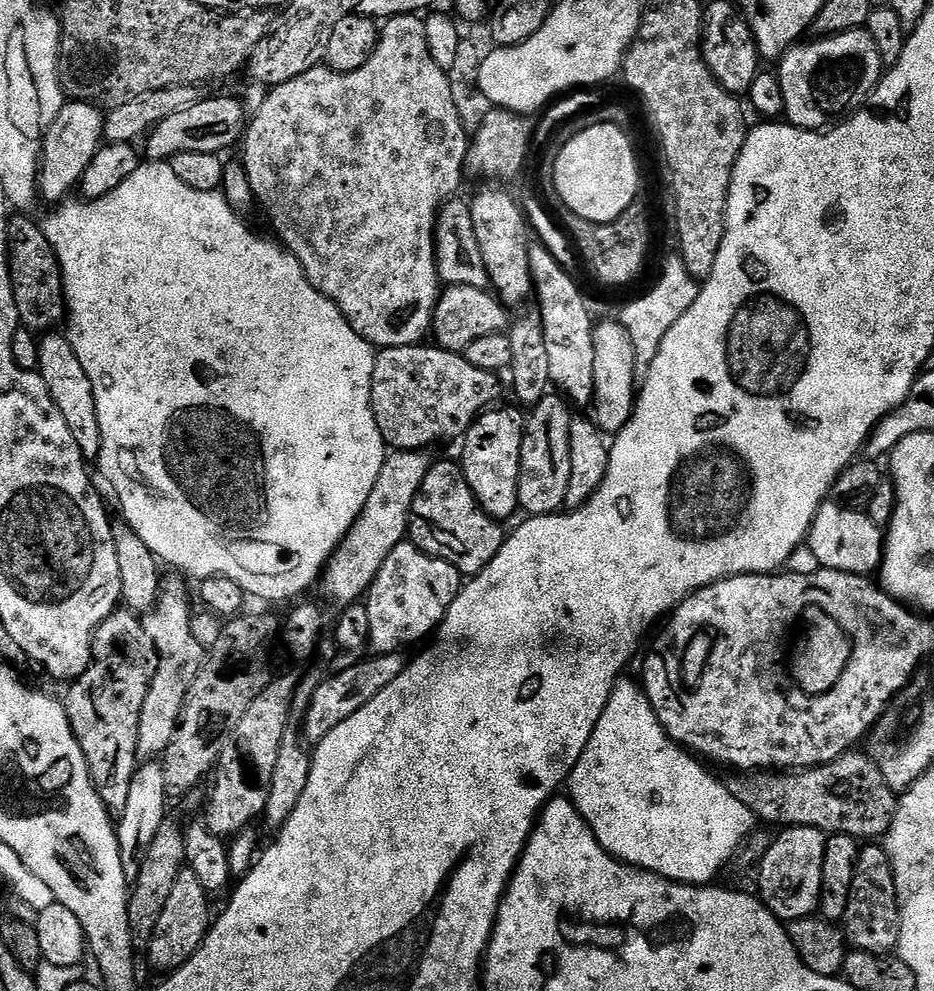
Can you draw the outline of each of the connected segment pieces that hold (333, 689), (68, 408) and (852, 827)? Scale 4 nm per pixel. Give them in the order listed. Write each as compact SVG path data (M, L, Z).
M387 652L385 656L369 655L367 658L357 660L356 663L341 667L337 676L332 676L329 680L323 679L316 693L312 696L312 701L306 706L308 717L304 720L304 732L312 739L312 742L319 742L334 730L334 726L346 722L350 714L358 714L370 698L378 698L398 674L402 674L406 667L406 660L403 660L400 652Z
M53 330L39 341L40 346L40 377L46 382L50 394L56 399L56 405L62 410L70 430L74 434L74 442L82 450L85 461L92 462L100 455L100 427L98 426L98 410L94 402L94 386L90 382L87 368L78 362L78 354L74 350L71 339L66 335L59 336Z
M861 750L844 752L834 762L820 764L817 768L799 770L757 770L747 777L742 799L757 817L779 826L816 828L825 834L840 833L855 836L860 842L876 842L887 837L894 822L897 793L888 785L879 763L871 760Z

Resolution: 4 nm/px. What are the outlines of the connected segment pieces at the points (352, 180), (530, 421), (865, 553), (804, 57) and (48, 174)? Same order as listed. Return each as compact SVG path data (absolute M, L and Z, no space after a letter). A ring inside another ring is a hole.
M413 14L411 16L393 16L383 25L382 35L379 44L376 45L376 50L370 62L366 62L366 66L361 68L353 68L351 70L333 70L327 66L321 66L310 70L306 74L302 74L298 78L294 78L285 84L275 85L269 91L268 97L262 102L260 108L255 109L254 115L251 117L250 123L242 137L242 147L244 146L244 157L242 163L244 165L244 172L248 175L248 181L252 186L252 193L254 195L255 203L261 204L264 207L266 215L272 219L274 227L280 231L278 235L279 243L283 244L294 258L298 258L298 262L306 270L306 274L310 278L310 282L317 288L324 296L328 296L335 302L342 310L344 317L350 322L350 326L354 326L354 330L368 340L368 343L375 346L377 349L382 348L401 348L407 344L419 344L432 331L432 319L436 313L436 304L440 301L440 293L442 291L442 281L438 274L438 266L436 265L436 221L440 215L440 210L444 204L453 199L457 195L456 192L460 188L460 183L464 180L464 168L466 172L466 165L470 160L470 136L463 128L462 119L459 117L458 109L454 106L454 97L451 94L451 81L449 80L449 73L440 68L438 62L432 57L432 50L428 45L428 32L425 21L419 15Z
M549 394L531 409L527 417L520 459L520 508L526 510L528 516L551 516L565 507L566 490L570 486L570 430L574 419L571 410L569 401L563 395Z
M825 502L821 504L809 532L808 547L814 550L821 567L838 570L839 572L852 572L856 576L868 576L872 574L875 568L877 571L878 566L883 565L884 562L884 536L878 534L872 540L872 531L877 531L878 525L863 511L845 506L840 502L832 503Z
M855 28L837 36L816 38L813 41L813 44L797 43L789 48L779 61L778 75L784 99L784 116L787 123L795 128L827 130L847 120L849 116L869 103L876 85L880 83L886 65L874 38L864 28Z
M73 99L54 118L42 141L42 155L38 173L38 192L56 202L63 201L71 188L75 189L84 177L86 166L94 162L94 154L104 140L105 113L99 112L95 103ZM68 192L68 193L67 193Z

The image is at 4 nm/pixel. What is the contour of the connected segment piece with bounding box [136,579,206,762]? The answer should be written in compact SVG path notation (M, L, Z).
M165 579L162 584L160 598L155 608L147 617L146 627L160 654L158 670L152 679L152 685L143 703L142 718L138 728L137 757L144 762L152 762L163 757L164 751L174 738L174 730L180 721L182 706L186 702L186 694L198 678L200 668L206 659L206 644L196 637L192 629L192 608L188 605L188 592L180 580Z

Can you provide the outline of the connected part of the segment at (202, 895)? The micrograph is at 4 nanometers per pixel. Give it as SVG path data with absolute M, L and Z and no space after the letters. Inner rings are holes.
M185 866L178 874L178 882L174 882L174 890L170 890L170 898L166 898L166 907L162 910L162 918L158 918L152 939L146 944L148 960L158 971L171 974L194 958L214 923L214 912L208 909L208 898L210 892L203 888L198 874L192 867Z

